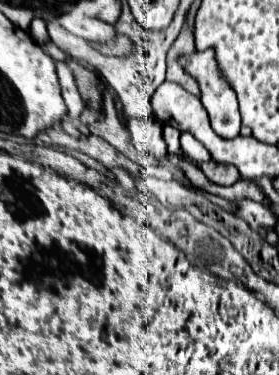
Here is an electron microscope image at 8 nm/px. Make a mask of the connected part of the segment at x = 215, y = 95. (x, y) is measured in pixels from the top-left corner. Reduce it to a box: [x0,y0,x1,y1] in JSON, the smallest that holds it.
[179,50,241,138]

